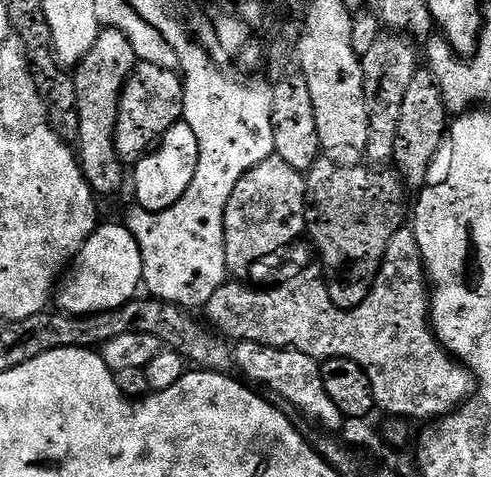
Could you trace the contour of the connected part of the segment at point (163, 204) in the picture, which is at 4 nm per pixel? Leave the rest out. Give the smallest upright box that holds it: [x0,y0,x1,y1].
[131,122,199,212]

